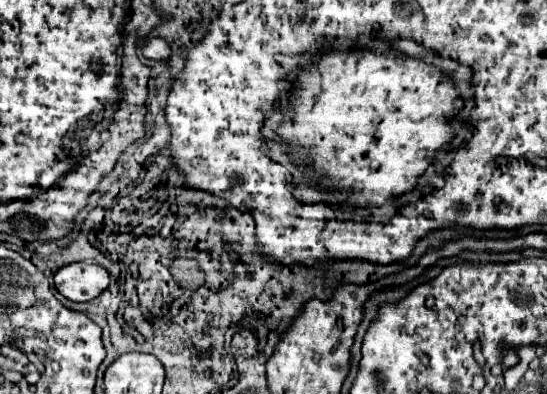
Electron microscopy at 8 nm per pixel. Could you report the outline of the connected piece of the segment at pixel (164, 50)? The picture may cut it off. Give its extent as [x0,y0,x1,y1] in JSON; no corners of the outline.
[144,39,170,59]

